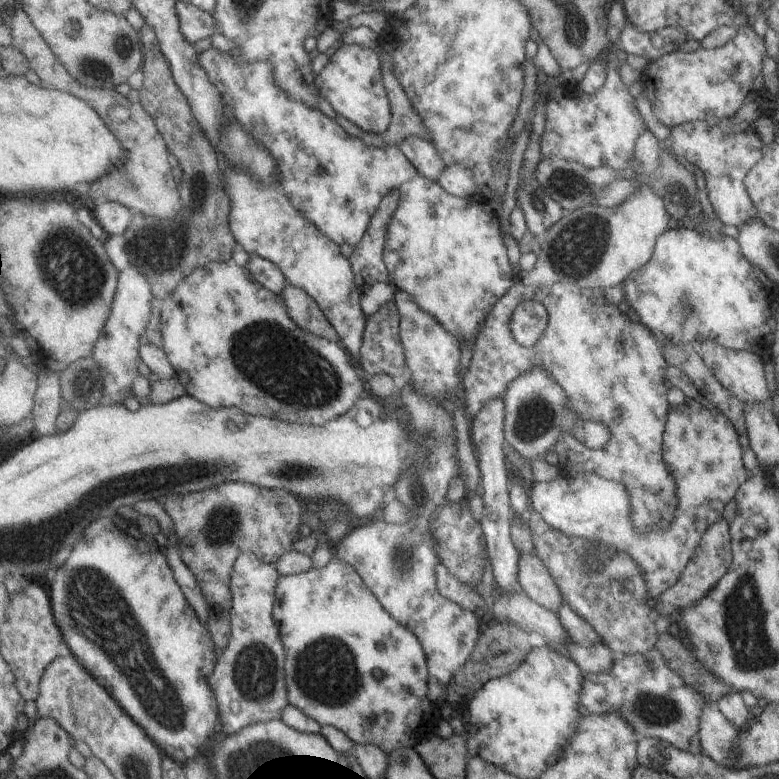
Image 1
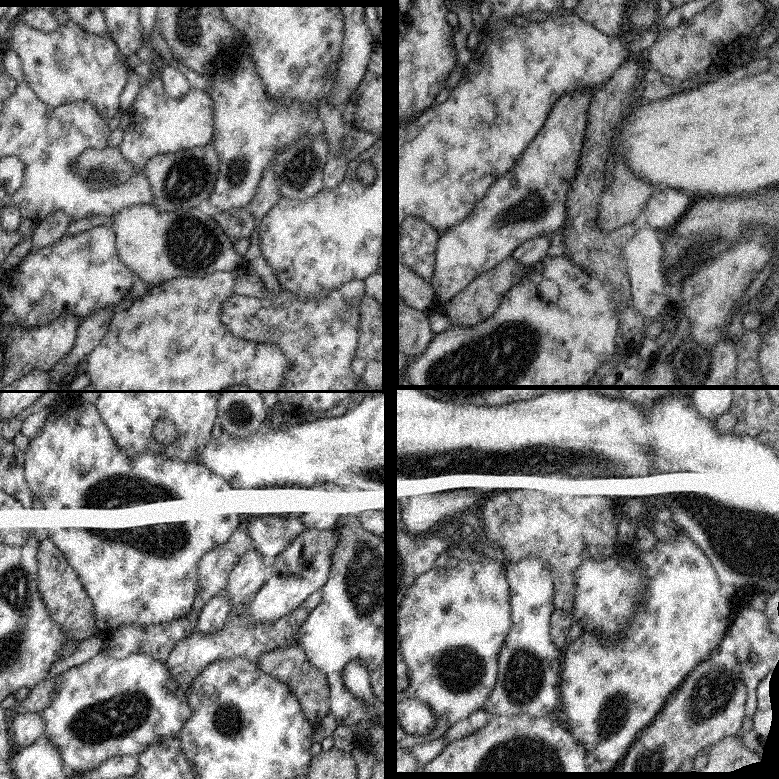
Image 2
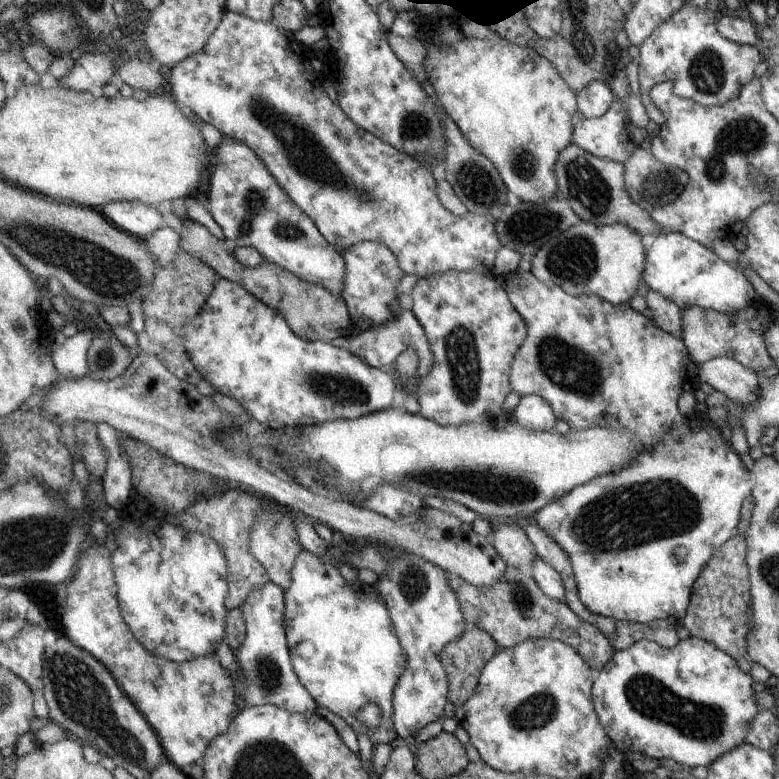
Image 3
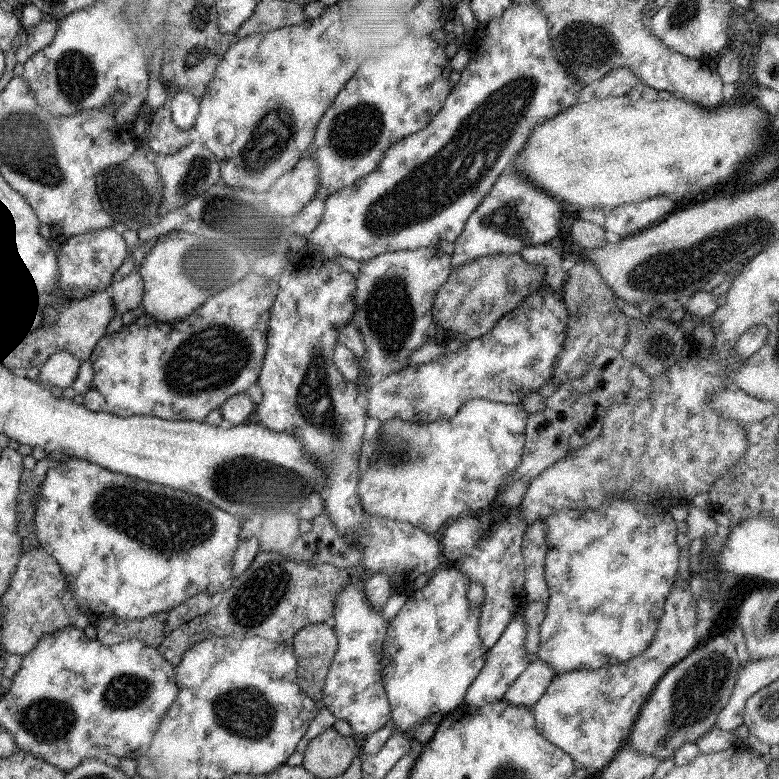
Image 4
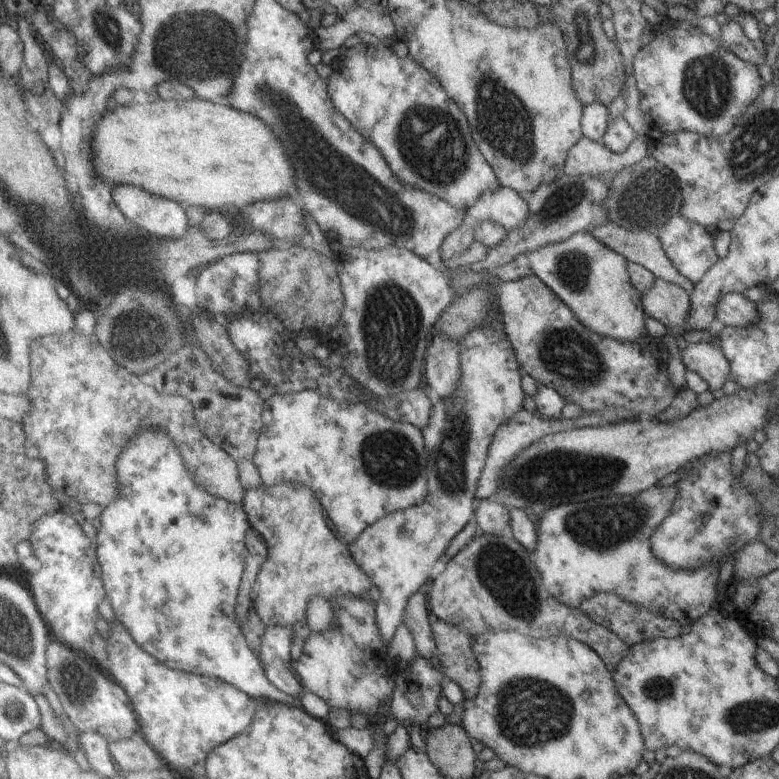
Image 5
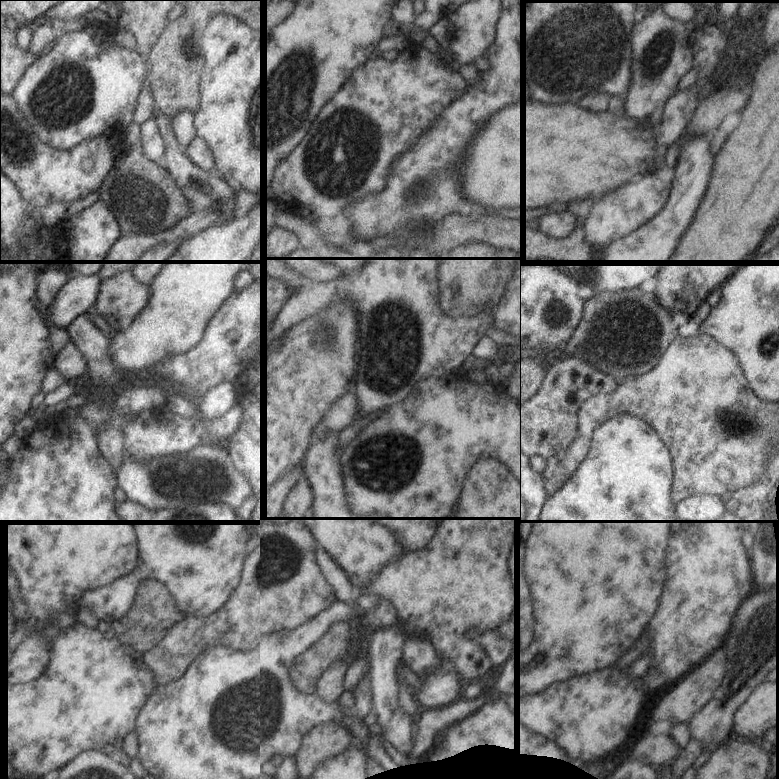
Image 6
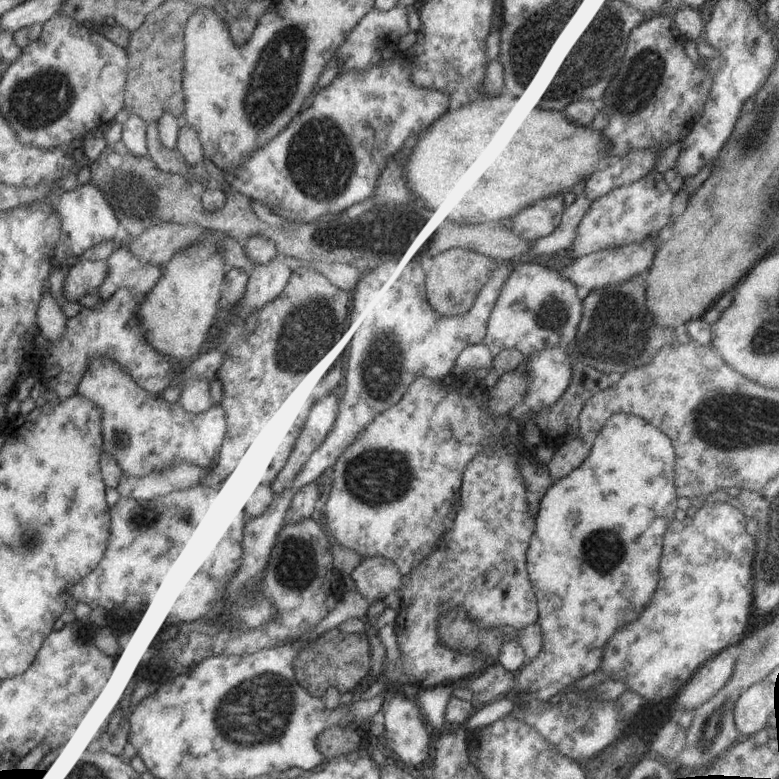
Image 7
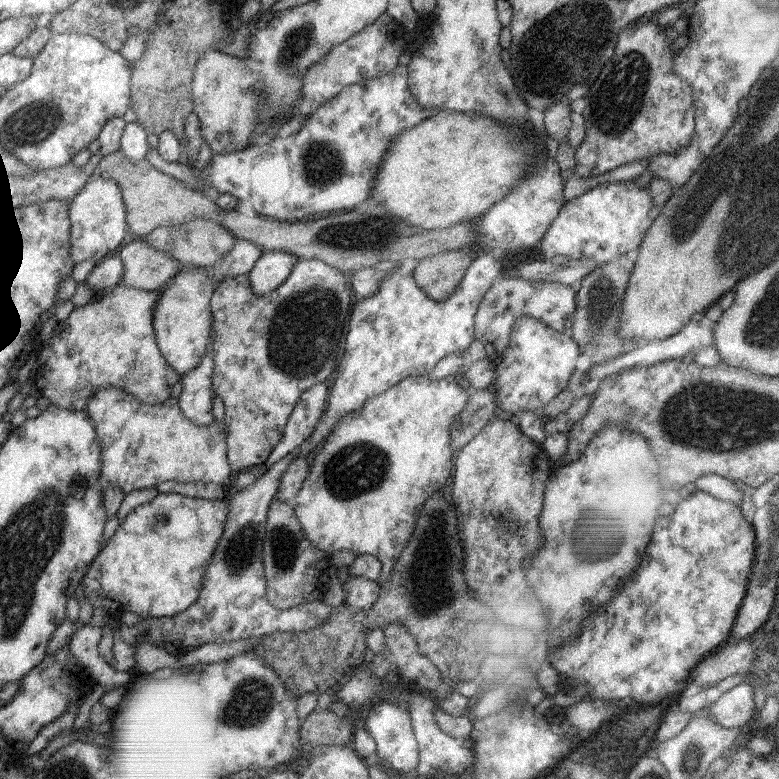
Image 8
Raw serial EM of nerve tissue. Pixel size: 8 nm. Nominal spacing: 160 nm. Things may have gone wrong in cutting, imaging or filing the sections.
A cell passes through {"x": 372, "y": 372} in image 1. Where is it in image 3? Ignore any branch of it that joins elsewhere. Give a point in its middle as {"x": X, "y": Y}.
{"x": 379, "y": 348}

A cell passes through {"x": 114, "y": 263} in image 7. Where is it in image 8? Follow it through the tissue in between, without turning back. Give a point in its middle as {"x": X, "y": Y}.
{"x": 146, "y": 269}

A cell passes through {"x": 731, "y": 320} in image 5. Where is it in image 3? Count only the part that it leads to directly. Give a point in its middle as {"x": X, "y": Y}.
{"x": 778, "y": 344}

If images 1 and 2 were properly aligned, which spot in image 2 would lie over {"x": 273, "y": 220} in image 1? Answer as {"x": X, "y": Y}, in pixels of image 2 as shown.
{"x": 514, "y": 203}

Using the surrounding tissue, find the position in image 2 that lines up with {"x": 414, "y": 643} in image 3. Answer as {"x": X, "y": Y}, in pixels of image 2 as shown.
{"x": 358, "y": 656}

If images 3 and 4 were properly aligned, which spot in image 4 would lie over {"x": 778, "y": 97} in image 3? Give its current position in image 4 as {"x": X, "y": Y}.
{"x": 0, "y": 97}

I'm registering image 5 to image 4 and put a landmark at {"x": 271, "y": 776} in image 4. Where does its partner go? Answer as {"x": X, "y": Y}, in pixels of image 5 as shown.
{"x": 507, "y": 776}

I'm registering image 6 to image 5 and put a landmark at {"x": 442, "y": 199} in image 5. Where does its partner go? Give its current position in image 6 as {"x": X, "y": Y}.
{"x": 343, "y": 196}

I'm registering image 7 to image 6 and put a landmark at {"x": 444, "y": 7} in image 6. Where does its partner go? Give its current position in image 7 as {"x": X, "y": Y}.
{"x": 431, "y": 6}

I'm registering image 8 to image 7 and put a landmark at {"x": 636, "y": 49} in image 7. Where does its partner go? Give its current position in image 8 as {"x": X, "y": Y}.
{"x": 629, "y": 44}

